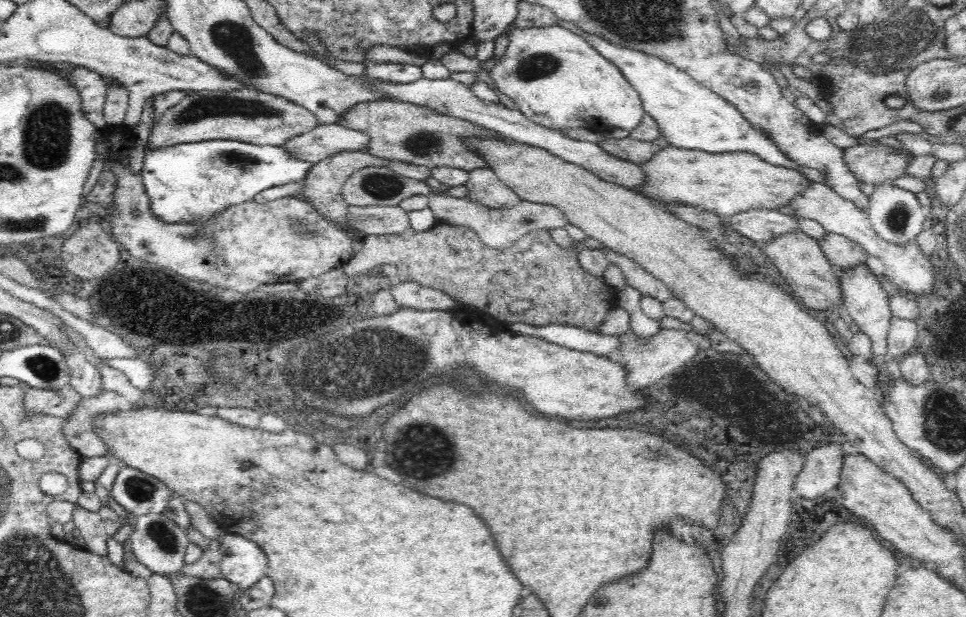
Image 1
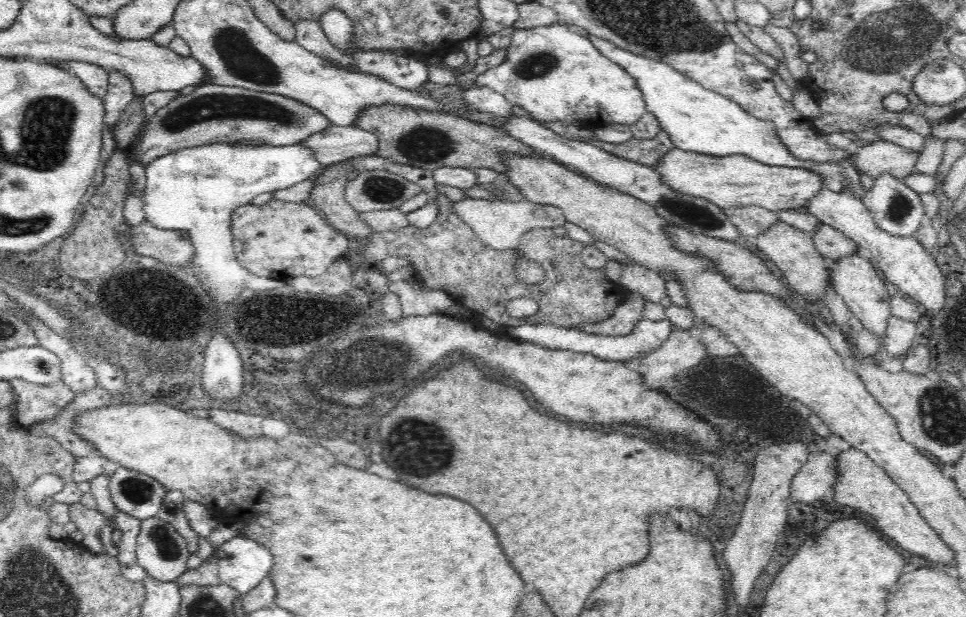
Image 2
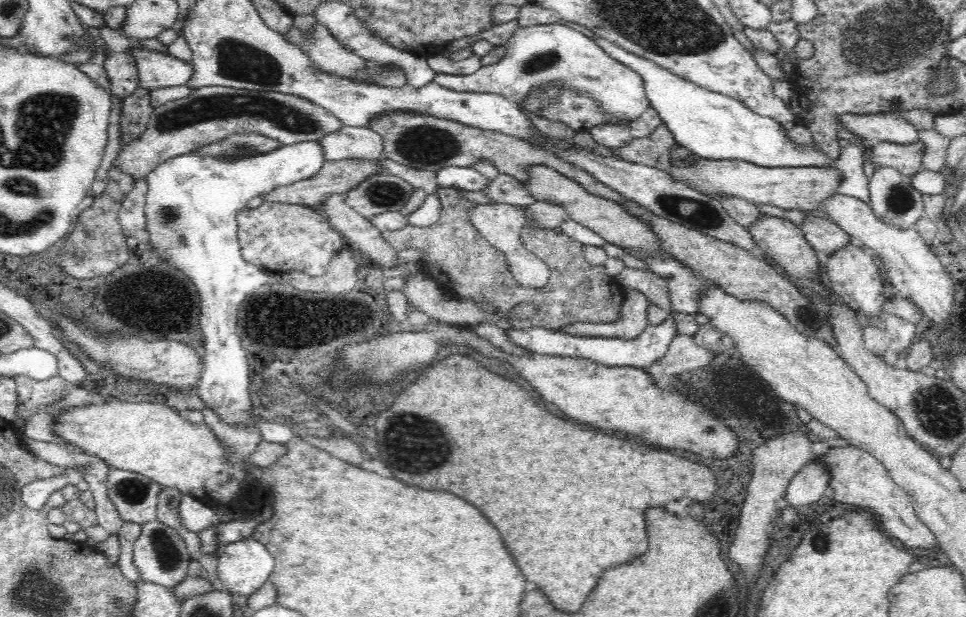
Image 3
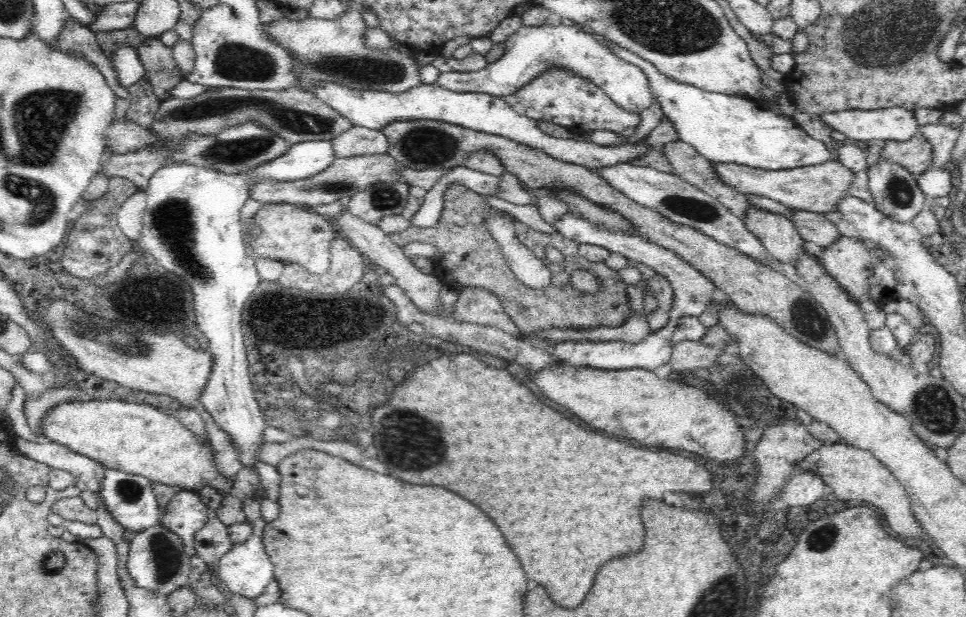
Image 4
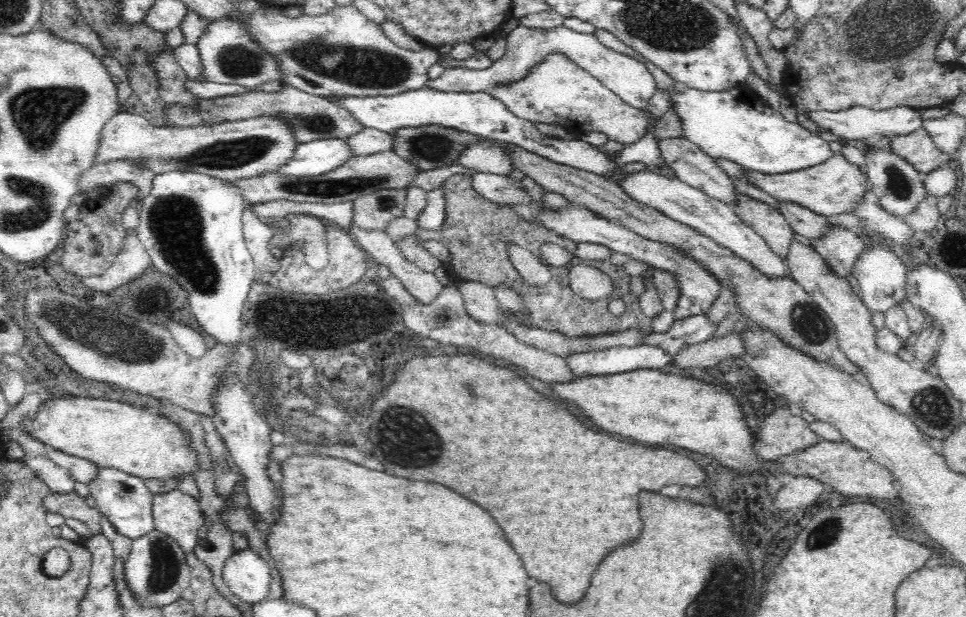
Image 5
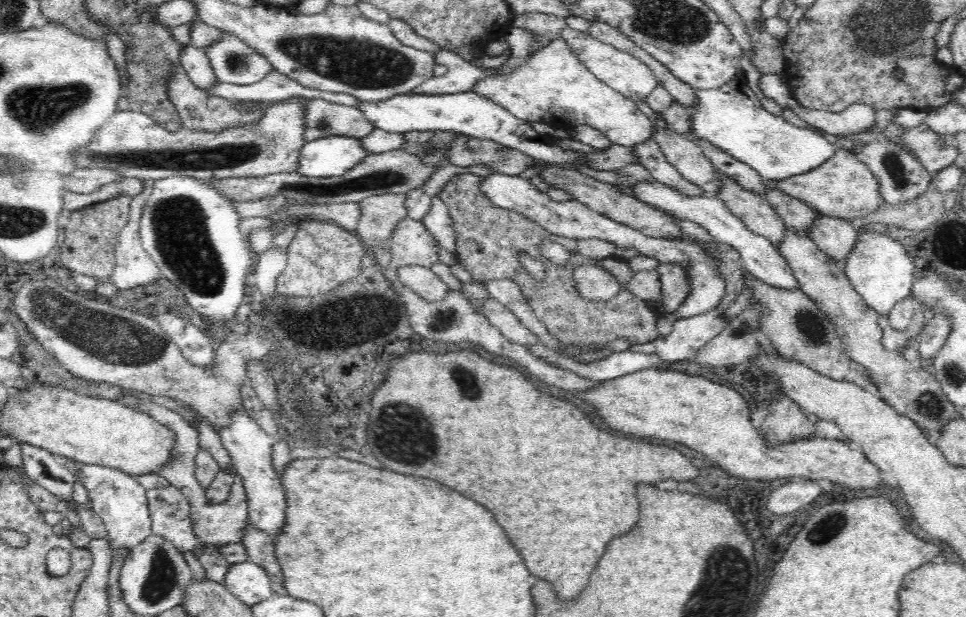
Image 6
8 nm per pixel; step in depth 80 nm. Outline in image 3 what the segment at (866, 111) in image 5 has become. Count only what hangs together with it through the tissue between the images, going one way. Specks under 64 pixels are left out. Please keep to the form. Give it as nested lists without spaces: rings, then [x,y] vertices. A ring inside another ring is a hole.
[[[892,109],[888,114],[842,114],[839,122],[865,142],[886,141],[894,144],[918,142],[918,130],[906,121],[904,114]]]

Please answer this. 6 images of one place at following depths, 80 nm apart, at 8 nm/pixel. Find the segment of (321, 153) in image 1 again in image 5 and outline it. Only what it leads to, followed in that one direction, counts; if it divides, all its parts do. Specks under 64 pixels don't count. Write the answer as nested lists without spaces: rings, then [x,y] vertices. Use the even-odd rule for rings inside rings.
[[[368,127],[351,134],[346,141],[354,156],[378,154],[393,147],[391,133]]]

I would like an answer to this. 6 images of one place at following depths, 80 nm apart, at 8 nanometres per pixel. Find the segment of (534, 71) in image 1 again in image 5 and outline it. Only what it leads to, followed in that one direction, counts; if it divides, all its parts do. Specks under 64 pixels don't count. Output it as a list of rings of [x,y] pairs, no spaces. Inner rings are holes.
[[[518,24],[510,31],[506,39],[506,52],[502,58],[493,61],[489,68],[472,70],[471,68],[448,68],[435,72],[426,85],[442,92],[490,92],[496,86],[522,80],[534,66],[538,66],[552,52],[559,52],[583,68],[588,74],[597,78],[606,88],[612,89],[626,104],[634,108],[645,109],[650,98],[656,92],[657,84],[648,67],[631,56],[616,52],[604,46],[591,33],[576,32],[565,25],[548,30],[528,28]]]

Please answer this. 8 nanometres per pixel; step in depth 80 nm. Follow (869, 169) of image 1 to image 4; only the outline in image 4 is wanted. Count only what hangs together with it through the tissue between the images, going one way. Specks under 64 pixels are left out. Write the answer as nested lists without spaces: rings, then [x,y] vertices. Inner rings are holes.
[[[920,133],[910,140],[887,140],[879,142],[882,148],[881,160],[891,160],[919,176],[928,170],[931,163],[931,144]]]

